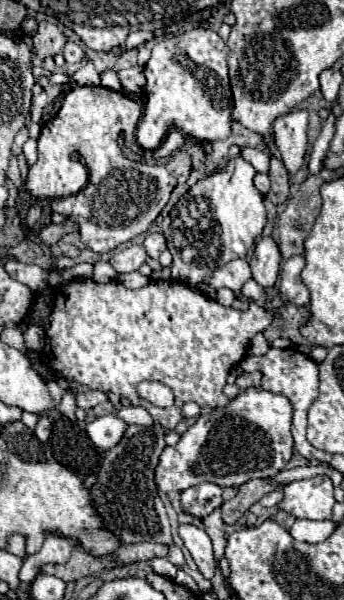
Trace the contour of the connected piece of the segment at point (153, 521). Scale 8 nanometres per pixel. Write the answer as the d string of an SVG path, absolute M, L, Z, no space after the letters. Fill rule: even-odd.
M131 424L125 430L125 436L121 442L109 450L101 464L99 480L91 488L91 498L95 502L97 512L103 516L107 528L115 532L125 544L131 542L157 542L165 544L169 548L167 560L175 566L183 566L185 558L179 546L175 546L171 540L171 528L165 514L165 506L159 498L157 486L153 482L153 472L159 462L159 454L165 448L165 436L167 430L161 424L153 426L137 426Z

